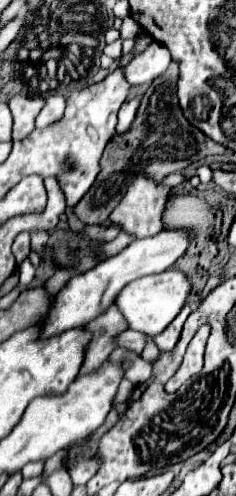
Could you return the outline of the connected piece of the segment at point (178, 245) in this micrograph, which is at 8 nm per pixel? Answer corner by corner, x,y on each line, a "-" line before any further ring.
165,229
153,237
135,239
127,249
123,249
121,253
99,263
95,269
91,269
79,277
73,277
55,295
55,301
51,305
51,313
41,323
41,337
53,337
53,335
59,335
63,331
87,325
99,313
103,313
103,305
107,305
107,301
115,301
115,297
119,295
119,291
127,283
131,283
139,277
151,275
151,273
163,273
165,269
171,269
173,263
187,251
187,247
189,247
189,231

